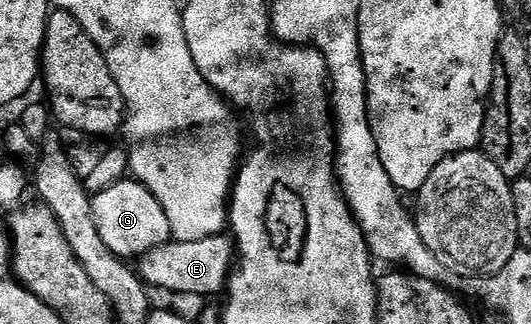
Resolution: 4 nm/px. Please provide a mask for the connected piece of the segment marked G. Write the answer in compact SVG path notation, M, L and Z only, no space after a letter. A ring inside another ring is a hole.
M136 180L116 182L105 190L96 191L92 195L92 199L95 228L99 230L99 237L103 240L103 244L107 244L107 248L111 250L116 258L140 260L147 252L151 252L162 246L164 242L170 241L171 235L167 224L167 212L163 212L159 200L155 200L155 196L151 196L151 192L142 182Z

